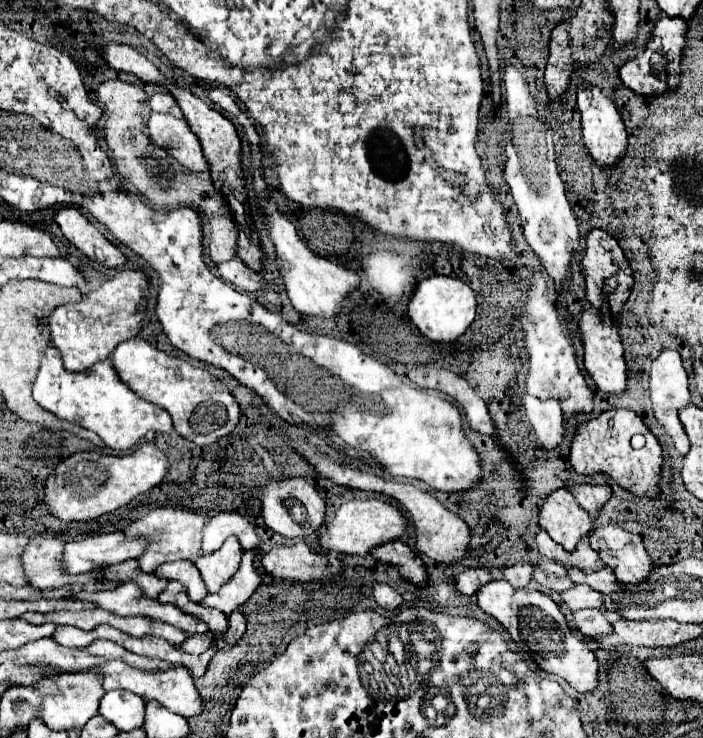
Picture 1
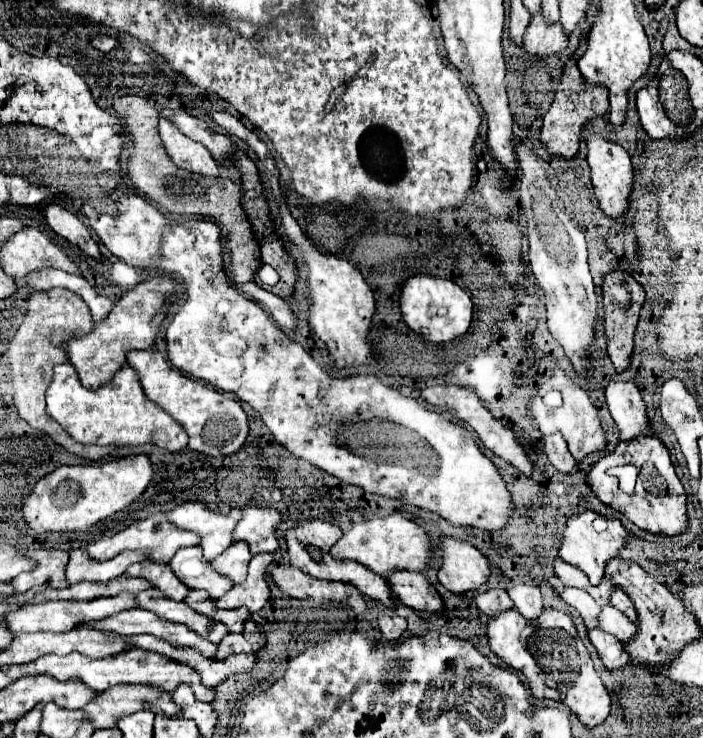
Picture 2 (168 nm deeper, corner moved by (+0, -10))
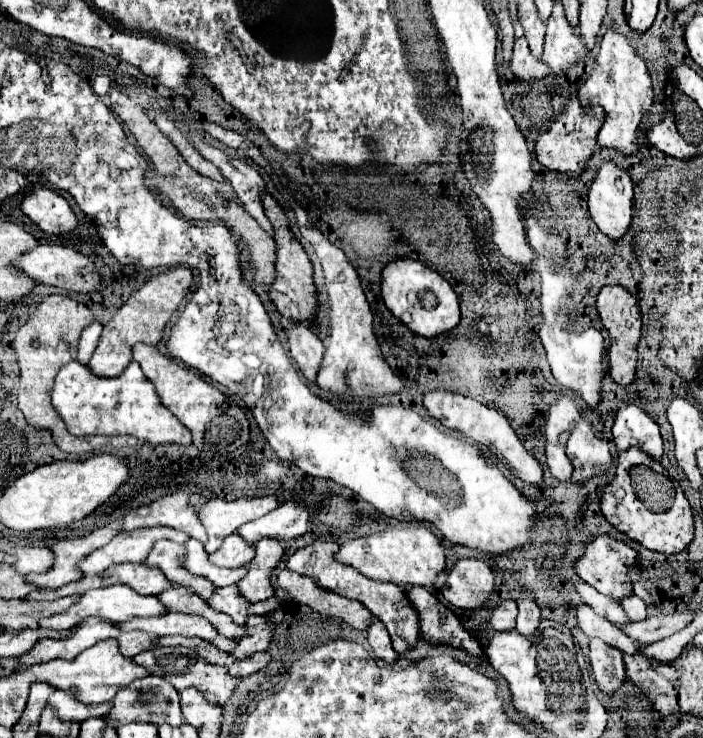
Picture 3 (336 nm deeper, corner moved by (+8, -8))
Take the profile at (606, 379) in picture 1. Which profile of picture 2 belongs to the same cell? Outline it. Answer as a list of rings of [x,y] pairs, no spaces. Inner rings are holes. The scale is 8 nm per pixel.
[[[610,381],[604,389],[608,409],[620,429],[620,439],[628,441],[638,435],[650,435],[646,405],[632,381]]]

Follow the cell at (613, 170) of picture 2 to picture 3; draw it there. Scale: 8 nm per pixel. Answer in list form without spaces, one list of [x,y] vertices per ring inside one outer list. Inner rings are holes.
[[[604,163],[596,173],[594,183],[590,185],[588,193],[588,209],[590,217],[598,225],[598,229],[612,241],[620,241],[624,233],[630,229],[632,209],[634,209],[634,193],[632,193],[632,179],[624,169],[614,163]]]

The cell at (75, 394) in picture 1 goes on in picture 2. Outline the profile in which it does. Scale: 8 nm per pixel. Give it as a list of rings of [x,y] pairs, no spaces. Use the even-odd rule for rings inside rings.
[[[70,363],[56,365],[54,377],[46,389],[46,413],[84,445],[134,447],[152,443],[172,453],[188,445],[188,435],[182,425],[144,395],[132,367],[122,367],[114,373],[110,383],[98,389],[86,389],[78,383],[78,375],[74,375],[74,367],[70,367]]]

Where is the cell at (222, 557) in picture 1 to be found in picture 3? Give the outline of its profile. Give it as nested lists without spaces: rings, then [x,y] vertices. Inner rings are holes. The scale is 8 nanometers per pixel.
[[[232,533],[230,537],[226,537],[224,545],[210,555],[210,561],[218,567],[242,567],[246,563],[250,563],[254,559],[256,547],[246,543],[238,533]]]

